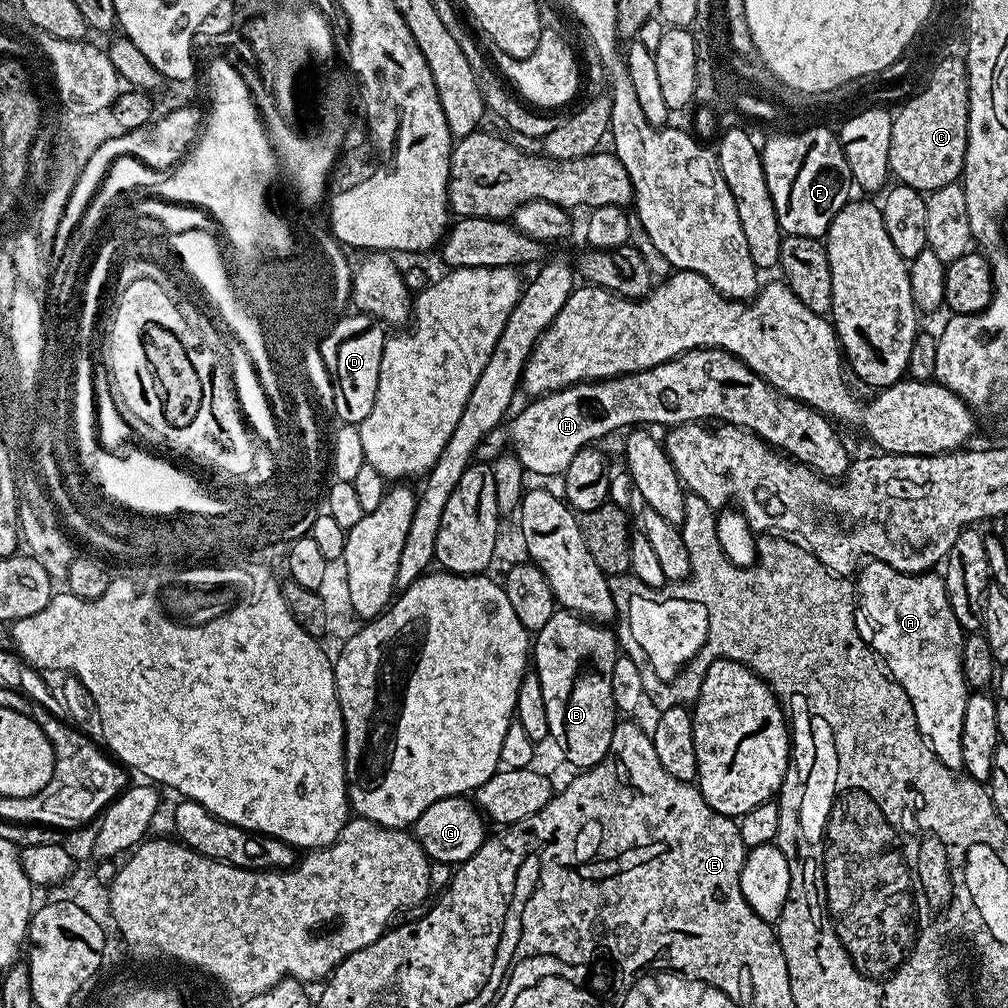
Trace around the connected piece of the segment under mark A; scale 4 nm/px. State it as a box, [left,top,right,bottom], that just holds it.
[855,560,970,770]

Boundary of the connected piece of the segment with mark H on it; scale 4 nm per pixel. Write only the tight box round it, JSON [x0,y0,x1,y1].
[474,348,852,479]

